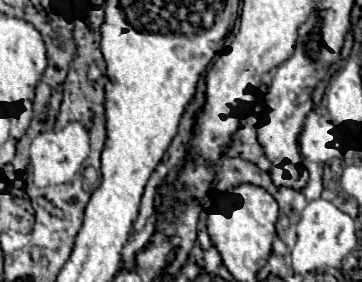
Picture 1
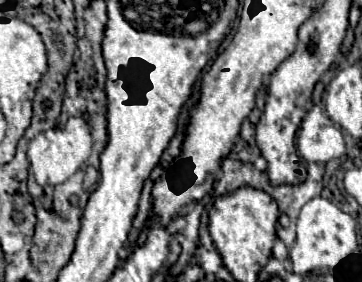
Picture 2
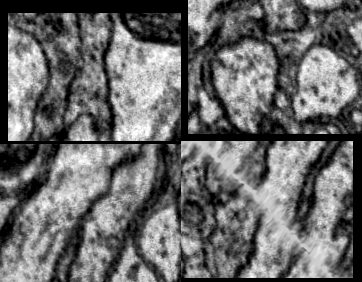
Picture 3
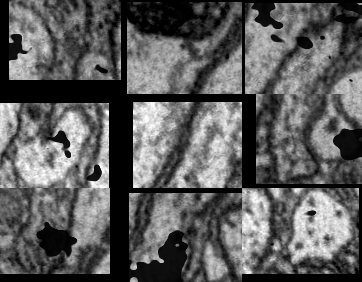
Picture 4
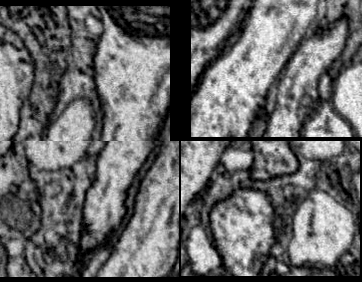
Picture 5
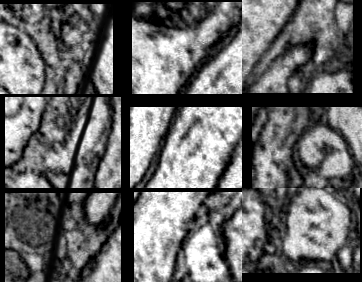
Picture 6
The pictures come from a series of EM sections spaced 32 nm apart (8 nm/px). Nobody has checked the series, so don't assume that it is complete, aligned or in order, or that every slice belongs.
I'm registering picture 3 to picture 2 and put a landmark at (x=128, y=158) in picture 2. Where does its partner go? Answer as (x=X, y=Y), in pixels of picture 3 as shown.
(x=295, y=150)

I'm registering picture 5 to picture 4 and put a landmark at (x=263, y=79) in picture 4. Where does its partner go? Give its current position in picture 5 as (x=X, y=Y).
(x=270, y=72)

